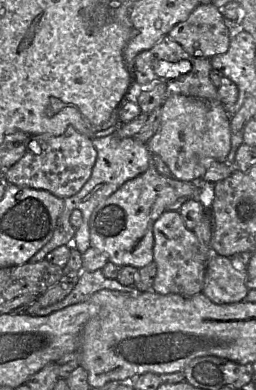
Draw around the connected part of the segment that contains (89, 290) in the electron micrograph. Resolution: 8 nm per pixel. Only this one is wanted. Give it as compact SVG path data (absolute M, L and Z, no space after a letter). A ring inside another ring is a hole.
M101 269L95 271L82 270L75 287L65 298L39 309L34 315L46 316L67 306L89 301L94 293L102 289L121 291L129 294L144 293L138 291L135 286L124 286L117 279L106 278Z

